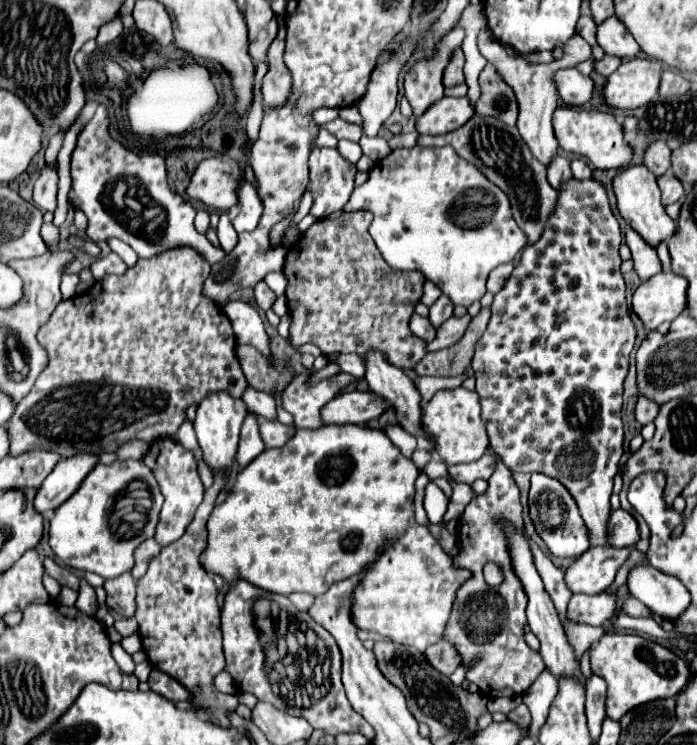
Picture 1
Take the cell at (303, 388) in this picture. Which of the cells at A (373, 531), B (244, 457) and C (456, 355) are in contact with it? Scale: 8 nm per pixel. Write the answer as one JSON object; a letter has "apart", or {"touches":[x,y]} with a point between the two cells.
{"A":{"touches":[309,429]},"B":"apart","C":"apart"}

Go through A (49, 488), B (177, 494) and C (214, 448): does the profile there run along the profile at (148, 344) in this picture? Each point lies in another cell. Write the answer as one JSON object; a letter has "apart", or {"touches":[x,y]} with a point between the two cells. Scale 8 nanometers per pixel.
{"A":{"touches":[79,453]},"B":{"touches":[161,438]},"C":{"touches":[220,392]}}

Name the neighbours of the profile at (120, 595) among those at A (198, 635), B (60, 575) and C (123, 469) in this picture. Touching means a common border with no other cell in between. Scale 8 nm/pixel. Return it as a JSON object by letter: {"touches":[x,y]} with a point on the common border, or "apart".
{"A":{"touches":[135,598]},"B":"apart","C":{"touches":[118,576]}}

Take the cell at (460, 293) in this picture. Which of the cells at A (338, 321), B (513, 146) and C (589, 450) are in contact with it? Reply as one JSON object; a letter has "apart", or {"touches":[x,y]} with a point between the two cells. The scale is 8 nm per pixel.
{"A":{"touches":[378,250]},"B":{"touches":[487,178]},"C":{"touches":[520,253]}}

